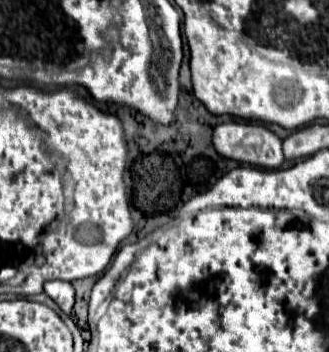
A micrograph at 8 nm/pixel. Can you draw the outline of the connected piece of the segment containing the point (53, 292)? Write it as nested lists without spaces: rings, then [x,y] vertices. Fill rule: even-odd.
[[[51,280],[45,284],[45,294],[65,312],[71,314],[75,306],[75,288],[71,282],[61,282],[61,280]]]

